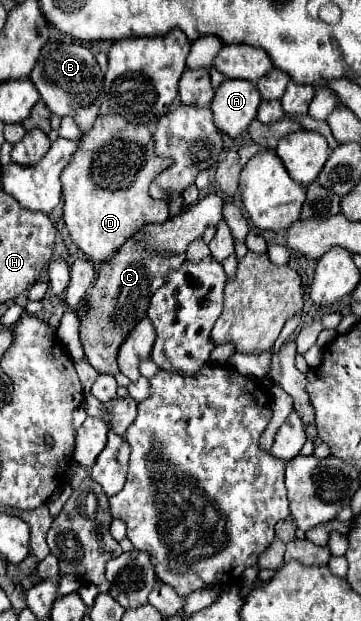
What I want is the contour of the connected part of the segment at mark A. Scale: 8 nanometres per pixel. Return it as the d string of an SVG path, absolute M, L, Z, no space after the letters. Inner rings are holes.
M224 80L216 90L210 108L216 126L230 138L236 138L248 130L250 122L256 118L260 102L262 98L256 84L248 80Z

